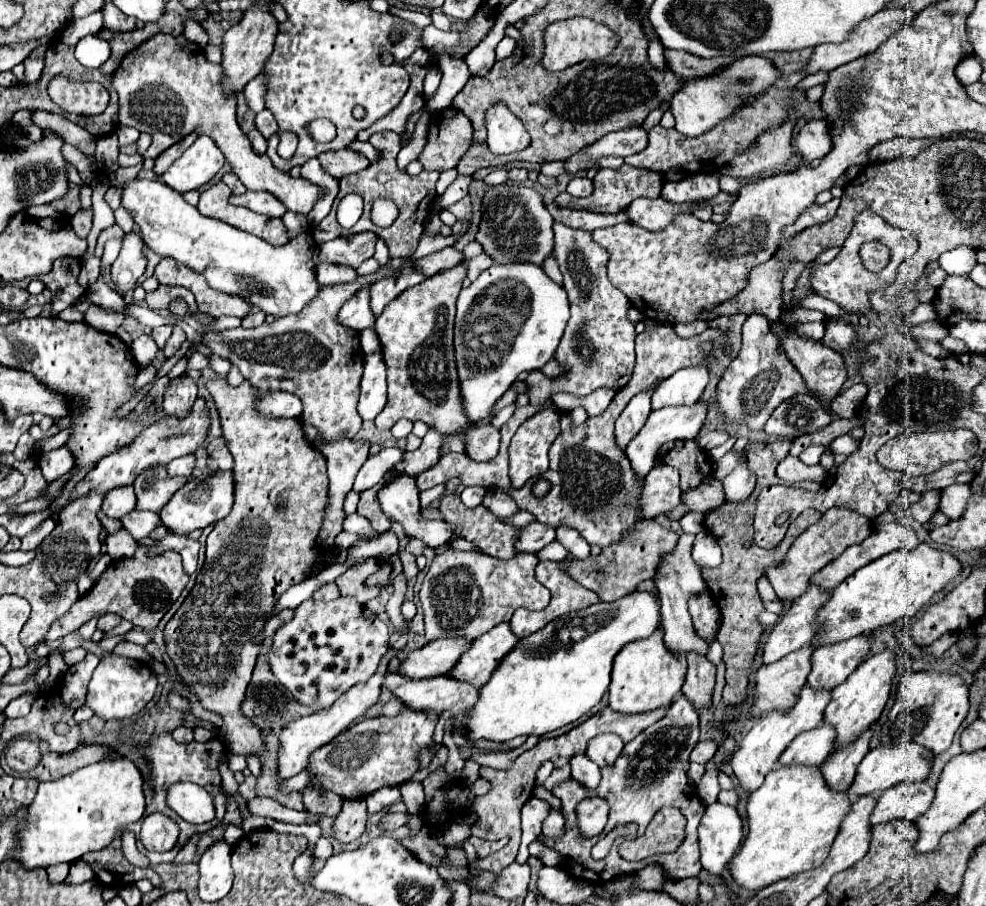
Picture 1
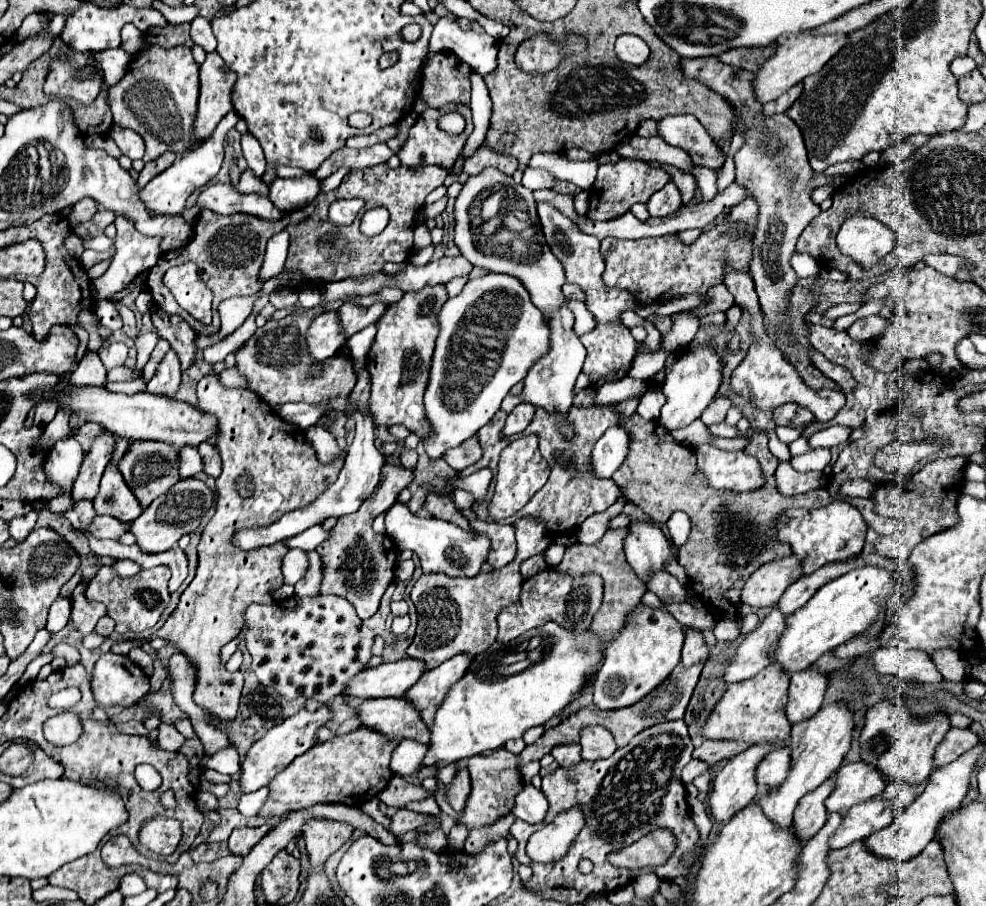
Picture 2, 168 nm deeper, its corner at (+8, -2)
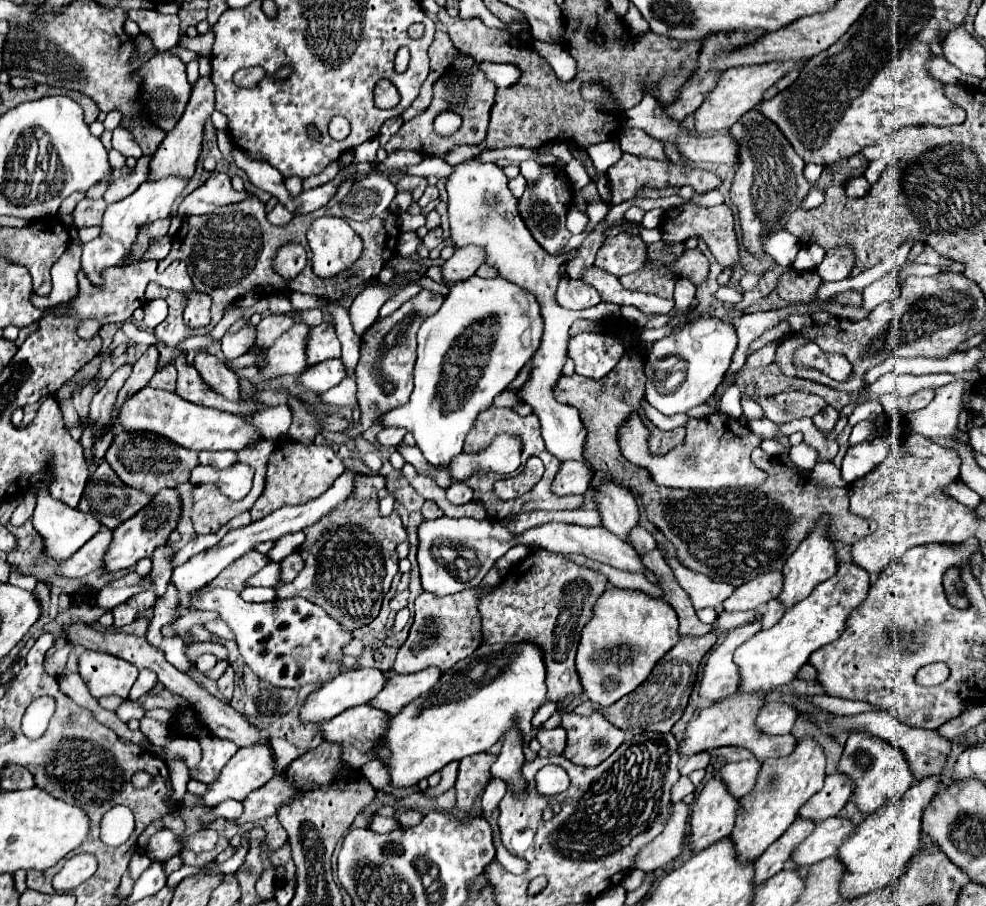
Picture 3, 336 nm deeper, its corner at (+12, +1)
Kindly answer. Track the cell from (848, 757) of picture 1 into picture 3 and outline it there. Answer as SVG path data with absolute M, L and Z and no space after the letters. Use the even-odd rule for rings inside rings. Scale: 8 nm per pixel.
M794 821L794 825L790 825L790 829L754 863L754 885L762 885L778 871L782 871L790 859L790 849L794 849L802 837L808 837L814 827L816 825L810 825L810 821Z

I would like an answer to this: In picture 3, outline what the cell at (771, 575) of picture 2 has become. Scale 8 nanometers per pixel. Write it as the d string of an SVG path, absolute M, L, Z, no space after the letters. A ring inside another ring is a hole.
M764 573L762 577L756 577L738 589L724 601L724 611L748 611L756 609L770 599L776 599L782 591L782 573Z

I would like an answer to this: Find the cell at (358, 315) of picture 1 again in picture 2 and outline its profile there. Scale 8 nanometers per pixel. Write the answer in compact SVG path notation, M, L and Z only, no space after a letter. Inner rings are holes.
M338 310L320 314L310 326L310 332L306 338L310 340L310 352L314 354L316 360L326 360L328 356L334 356L334 352L338 352L338 348L346 344Z

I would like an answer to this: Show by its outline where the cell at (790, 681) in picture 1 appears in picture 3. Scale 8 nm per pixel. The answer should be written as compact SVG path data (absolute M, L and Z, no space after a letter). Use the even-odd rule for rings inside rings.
M736 693L734 697L728 697L726 701L718 701L706 709L702 709L698 713L696 719L692 719L686 727L686 735L684 741L678 749L680 759L686 759L694 753L700 751L712 751L716 747L724 747L724 745L738 745L738 747L746 747L754 753L756 759L764 761L768 757L786 757L794 751L796 747L796 739L792 735L784 735L784 737L762 737L762 733L758 733L758 729L754 729L754 717L758 715L758 709L764 705L764 697L762 695L754 695L754 693Z

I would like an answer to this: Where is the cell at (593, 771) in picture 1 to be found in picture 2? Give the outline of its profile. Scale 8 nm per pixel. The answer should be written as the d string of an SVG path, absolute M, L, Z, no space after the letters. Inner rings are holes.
M560 744L558 748L554 748L552 756L562 768L572 768L582 760L578 744Z

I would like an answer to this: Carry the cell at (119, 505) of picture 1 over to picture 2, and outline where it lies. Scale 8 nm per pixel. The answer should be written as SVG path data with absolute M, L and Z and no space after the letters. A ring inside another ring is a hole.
M110 466L100 480L100 492L94 498L94 510L100 516L108 514L126 522L132 522L136 520L136 516L142 514L142 508L138 500L134 500L134 494L126 486L126 482L122 480L122 474Z

